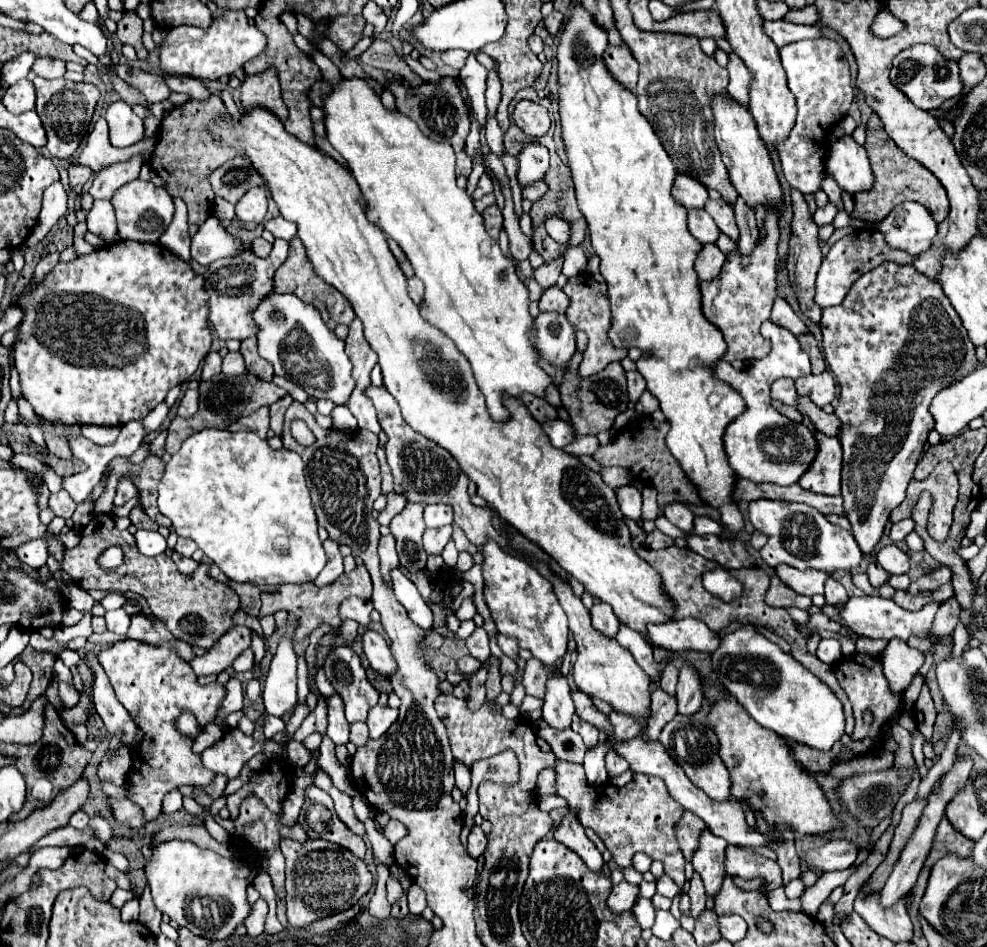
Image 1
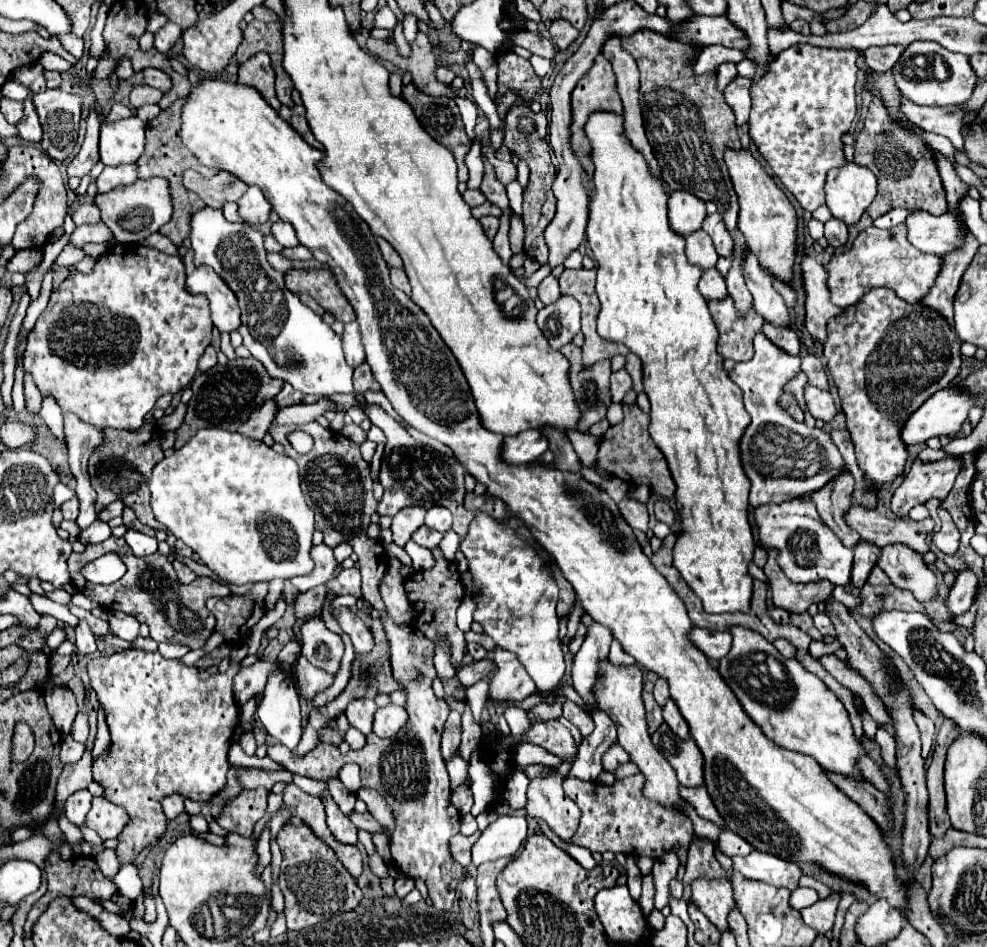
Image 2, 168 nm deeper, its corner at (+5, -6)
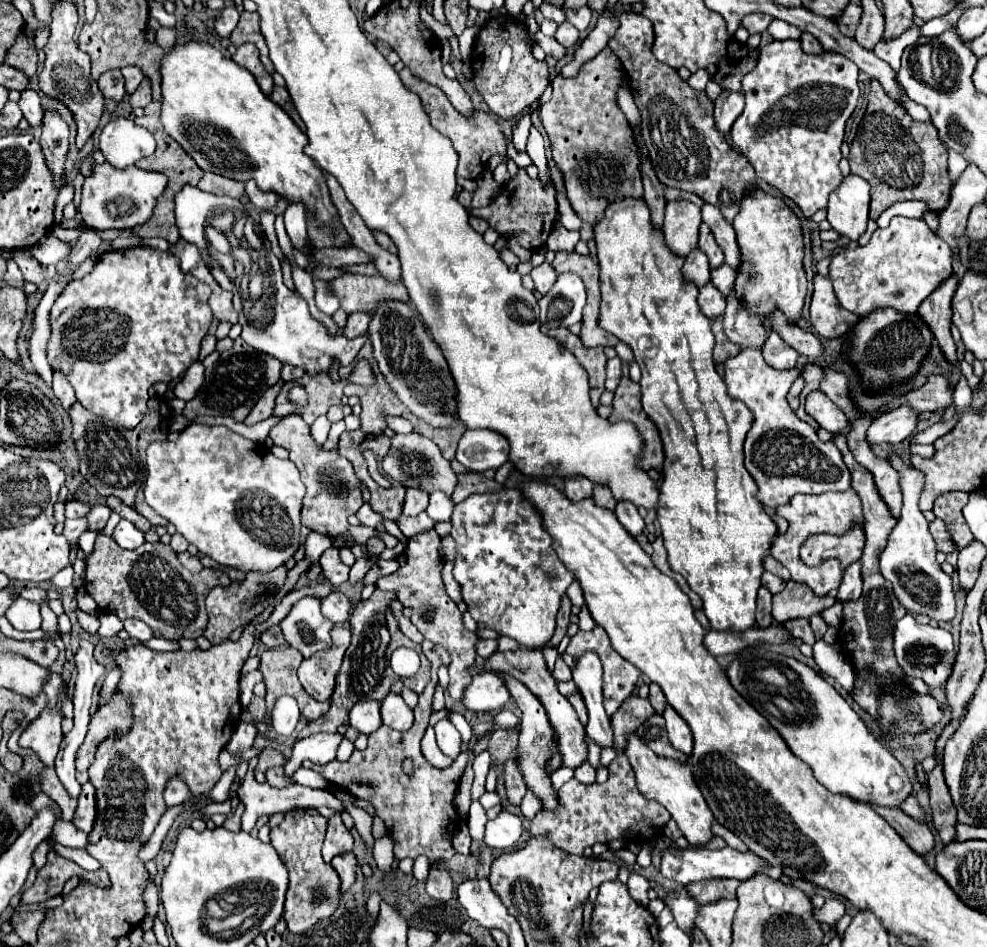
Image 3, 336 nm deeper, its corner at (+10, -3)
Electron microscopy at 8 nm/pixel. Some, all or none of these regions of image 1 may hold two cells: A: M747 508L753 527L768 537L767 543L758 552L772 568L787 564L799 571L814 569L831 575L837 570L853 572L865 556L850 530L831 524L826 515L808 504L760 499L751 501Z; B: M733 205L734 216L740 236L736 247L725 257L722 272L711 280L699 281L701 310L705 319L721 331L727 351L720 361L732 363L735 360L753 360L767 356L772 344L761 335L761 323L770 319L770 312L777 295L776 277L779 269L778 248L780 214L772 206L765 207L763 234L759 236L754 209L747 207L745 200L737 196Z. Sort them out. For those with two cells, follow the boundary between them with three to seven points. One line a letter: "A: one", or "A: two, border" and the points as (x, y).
A: one
B: two, border (758, 235), (749, 253), (744, 254), (736, 247)

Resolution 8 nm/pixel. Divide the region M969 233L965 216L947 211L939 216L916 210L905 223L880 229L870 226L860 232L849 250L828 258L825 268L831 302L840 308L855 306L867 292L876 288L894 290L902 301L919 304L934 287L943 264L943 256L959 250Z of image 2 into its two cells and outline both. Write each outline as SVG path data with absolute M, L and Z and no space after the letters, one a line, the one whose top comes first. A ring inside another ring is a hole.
M916 210L908 218L907 238L912 246L927 253L946 256L959 250L969 233L965 216L947 211L939 216Z
M903 223L890 229L880 229L873 225L866 228L856 237L849 250L839 256L831 256L828 261L830 264L826 262L825 268L831 302L846 309L861 302L867 292L876 288L894 290L906 303L921 303L934 287L942 268L943 256L922 252L912 246L907 238L907 225Z

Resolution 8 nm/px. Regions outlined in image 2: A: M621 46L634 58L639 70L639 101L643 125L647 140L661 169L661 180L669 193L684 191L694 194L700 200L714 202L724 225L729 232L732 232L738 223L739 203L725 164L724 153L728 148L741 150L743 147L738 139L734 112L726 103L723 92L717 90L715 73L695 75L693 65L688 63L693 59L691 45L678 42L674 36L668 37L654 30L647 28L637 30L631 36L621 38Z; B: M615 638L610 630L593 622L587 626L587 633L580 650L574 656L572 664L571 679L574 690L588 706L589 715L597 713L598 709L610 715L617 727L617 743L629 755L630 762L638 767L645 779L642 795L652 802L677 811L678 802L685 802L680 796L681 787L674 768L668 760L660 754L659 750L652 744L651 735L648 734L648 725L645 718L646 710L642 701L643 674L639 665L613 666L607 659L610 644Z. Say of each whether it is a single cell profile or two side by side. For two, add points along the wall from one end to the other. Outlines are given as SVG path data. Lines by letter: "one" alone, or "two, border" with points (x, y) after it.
A: one
B: two, border (607, 659), (599, 665), (597, 679), (592, 691), (599, 708)

